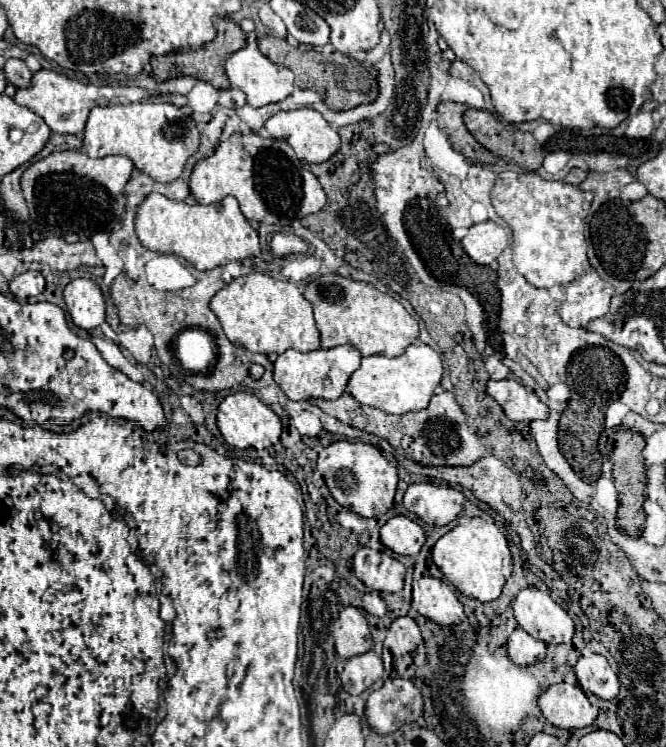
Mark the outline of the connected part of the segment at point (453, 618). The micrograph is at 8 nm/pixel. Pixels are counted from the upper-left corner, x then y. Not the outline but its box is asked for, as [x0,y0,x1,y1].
[411,576,465,626]

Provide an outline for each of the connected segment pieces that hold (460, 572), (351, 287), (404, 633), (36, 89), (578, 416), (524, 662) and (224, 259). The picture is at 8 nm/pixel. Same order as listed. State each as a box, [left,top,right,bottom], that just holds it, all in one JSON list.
[[431,518,511,602],[303,274,419,358],[385,616,423,654],[13,68,153,134],[559,346,625,482],[507,628,545,666],[135,192,261,270]]

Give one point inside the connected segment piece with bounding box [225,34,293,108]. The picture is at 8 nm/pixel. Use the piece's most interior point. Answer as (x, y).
(264, 82)

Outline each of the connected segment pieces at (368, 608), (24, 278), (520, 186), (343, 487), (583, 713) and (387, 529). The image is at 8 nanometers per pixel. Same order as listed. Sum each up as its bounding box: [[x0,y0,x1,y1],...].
[[363,592,385,618],[9,272,45,298],[491,172,593,288],[317,442,397,518],[539,682,599,730],[381,516,425,556]]

